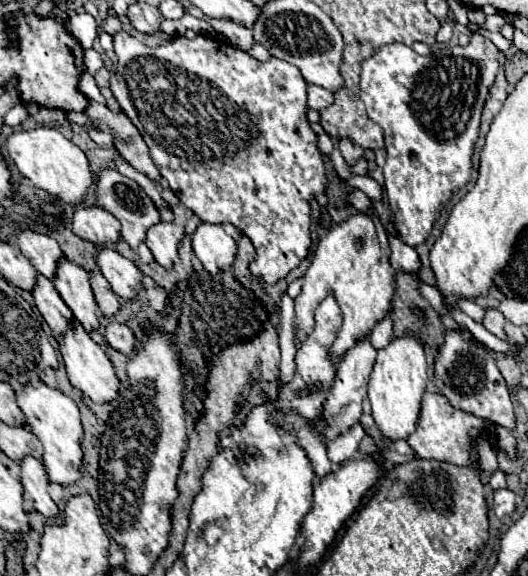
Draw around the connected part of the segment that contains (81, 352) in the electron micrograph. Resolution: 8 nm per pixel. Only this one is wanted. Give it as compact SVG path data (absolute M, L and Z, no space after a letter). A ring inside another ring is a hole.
M76 319L70 321L68 331L62 333L62 337L58 337L56 341L60 345L60 353L62 353L62 361L64 361L68 379L76 389L80 389L94 403L106 403L106 401L112 401L118 395L120 381L118 381L116 373L114 373L114 367L112 367L110 359L106 357L104 349L88 337L84 327Z

